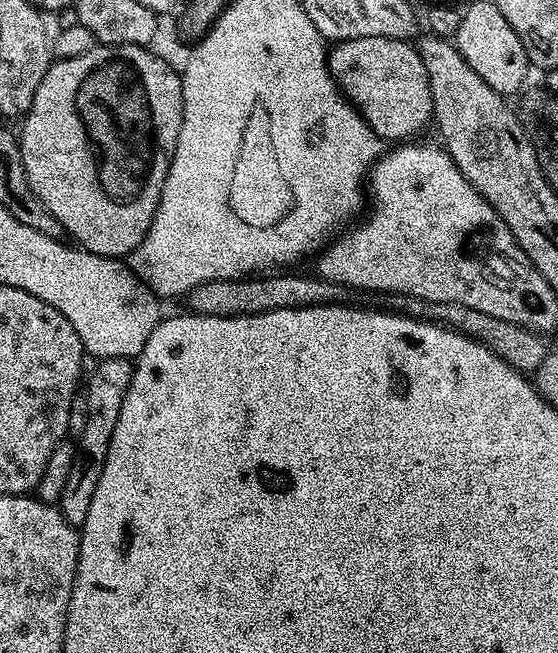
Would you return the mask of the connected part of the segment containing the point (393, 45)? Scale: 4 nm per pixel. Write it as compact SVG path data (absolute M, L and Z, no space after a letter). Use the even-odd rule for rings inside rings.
M385 36L374 38L354 38L341 40L331 45L328 53L328 69L341 92L363 116L374 134L385 142L404 142L424 123L432 120L432 99L430 98L430 78L422 62L419 51L407 40L391 40Z

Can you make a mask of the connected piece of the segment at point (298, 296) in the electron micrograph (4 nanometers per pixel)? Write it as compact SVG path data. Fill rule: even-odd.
M264 274L259 278L237 278L235 280L211 280L193 288L186 297L186 303L192 307L189 309L197 316L253 316L270 310L339 304L347 301L350 296L349 289L343 284L323 280L318 274L311 274L312 276L280 275L284 274Z

